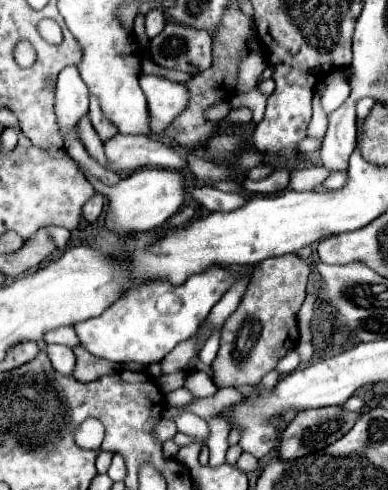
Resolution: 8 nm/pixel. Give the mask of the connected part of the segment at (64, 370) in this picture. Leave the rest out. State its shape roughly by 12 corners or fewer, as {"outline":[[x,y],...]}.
{"outline":[[49,345],[51,365],[61,375],[73,373],[75,355],[65,345]]}

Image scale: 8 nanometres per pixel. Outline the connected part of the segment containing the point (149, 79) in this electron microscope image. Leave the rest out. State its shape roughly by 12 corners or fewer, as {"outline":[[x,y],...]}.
{"outline":[[143,75],[151,131],[163,135],[187,106],[183,84]]}

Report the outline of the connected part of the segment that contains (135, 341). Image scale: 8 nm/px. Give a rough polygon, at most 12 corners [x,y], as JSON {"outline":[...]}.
{"outline":[[239,281],[147,283],[75,325],[113,363],[161,361]]}

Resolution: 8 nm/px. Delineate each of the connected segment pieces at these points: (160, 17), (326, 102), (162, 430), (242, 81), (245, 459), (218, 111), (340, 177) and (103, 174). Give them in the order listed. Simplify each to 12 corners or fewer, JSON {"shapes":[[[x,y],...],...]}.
{"shapes":[[[152,10],[145,17],[145,32],[149,39],[165,27],[165,15]],[[343,69],[323,81],[323,109],[333,113],[349,95]],[[161,419],[155,427],[155,439],[165,443],[173,439],[177,427],[173,421]],[[249,51],[241,62],[237,93],[253,89],[267,62]],[[243,453],[237,467],[245,473],[257,471],[259,461],[251,453]],[[217,103],[207,119],[221,121],[229,113],[229,103]],[[347,171],[327,177],[327,189],[339,189],[347,183]],[[75,65],[57,75],[55,115],[67,153],[104,183],[119,175],[83,147],[77,123],[87,115],[89,91]]]}

